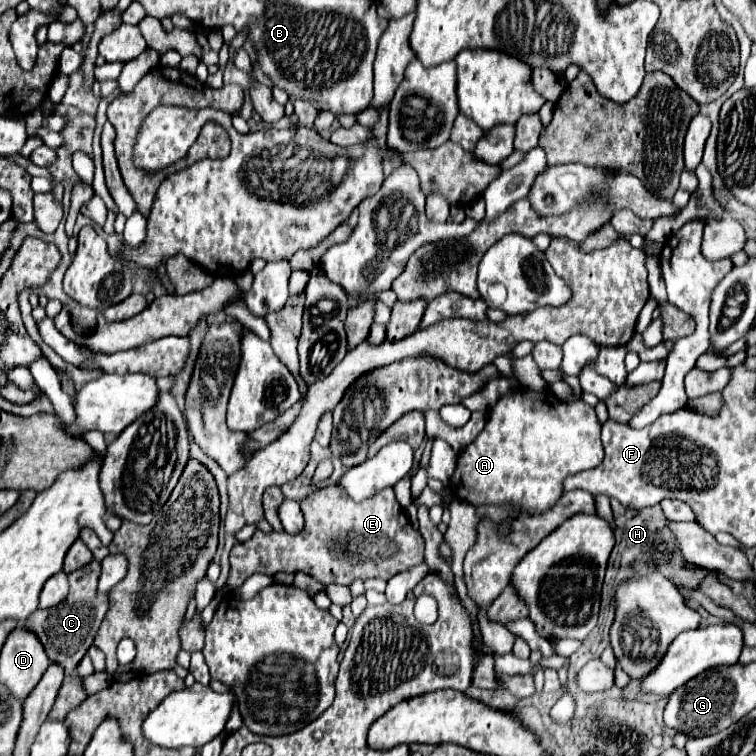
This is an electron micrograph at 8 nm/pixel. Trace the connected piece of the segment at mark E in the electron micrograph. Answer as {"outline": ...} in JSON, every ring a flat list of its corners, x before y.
{"outline":[[330,485,302,499,300,507,306,519,302,533,288,535,274,531,266,535,256,531,250,541,234,545,230,553,230,589,242,585,252,573,274,575,278,571,304,571,322,585,348,585,354,579,366,577,380,577,386,581,390,575,424,563,424,539,408,521,392,487,382,489,362,503,354,503,338,485]]}

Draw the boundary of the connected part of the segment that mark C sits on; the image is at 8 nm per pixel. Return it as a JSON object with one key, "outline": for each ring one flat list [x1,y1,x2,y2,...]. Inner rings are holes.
{"outline":[[92,561,90,565,86,565,86,569,74,569,74,573,66,573,66,575,70,581,68,597,52,609,34,611,26,619,24,625,40,637,50,661,60,663,64,667,66,675,70,675,76,669,76,665,80,663,80,659,86,655,88,647,92,645,94,635,100,627,100,621,104,619,104,615,108,611,108,599,106,599,106,595,98,595,98,591,96,591,96,583,98,583,98,575,100,575,98,561]]}

